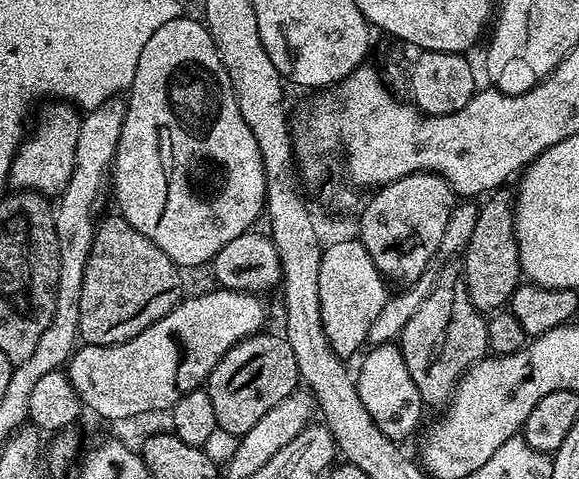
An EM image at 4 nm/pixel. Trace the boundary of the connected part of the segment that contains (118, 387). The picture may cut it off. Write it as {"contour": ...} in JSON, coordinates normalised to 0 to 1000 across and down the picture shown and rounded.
{"contour":[[[371,599],[370,610],[349,610],[344,618],[323,616],[283,664],[263,672],[235,706],[212,718],[150,718],[130,724],[128,741],[112,762],[131,823],[142,835],[143,854],[164,860],[183,877],[225,877],[250,860],[280,860],[301,850],[313,827],[340,818],[354,804],[363,775],[423,701],[437,701],[454,691],[459,643],[444,616],[430,610],[402,610],[399,601]]]}

